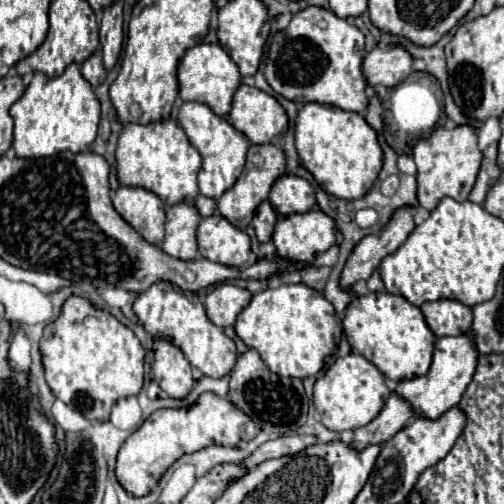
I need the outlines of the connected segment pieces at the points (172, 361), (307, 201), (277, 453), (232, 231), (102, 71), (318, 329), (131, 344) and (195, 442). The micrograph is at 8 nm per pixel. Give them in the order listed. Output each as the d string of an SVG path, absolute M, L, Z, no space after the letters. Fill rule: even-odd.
M163 339L155 349L153 375L159 387L173 399L185 399L195 385L191 365L185 355L173 343Z
M283 175L273 183L269 201L279 215L307 213L317 203L315 189L311 187L311 183L295 175Z
M313 435L279 437L279 439L263 443L257 451L253 451L249 457L245 457L239 465L245 467L245 469L253 469L267 459L277 459L277 457L283 457L283 455L295 455L295 453L299 453L299 451L303 451L309 445L315 445L315 443L317 443L317 437L313 437Z
M219 213L201 219L197 243L201 257L227 267L243 267L251 255L249 235L233 227Z
M99 49L87 61L81 63L81 73L91 83L91 87L97 87L99 83L103 83L103 79L107 77L107 69L101 61L101 51Z
M303 283L271 285L265 291L253 295L251 303L239 313L235 321L235 333L249 349L257 349L259 357L263 359L263 363L271 373L281 377L297 377L297 379L317 375L325 365L325 357L329 357L335 351L339 337L335 309L331 307L331 303L327 303L327 299L323 299L321 293L317 293L315 289Z
M71 297L65 301L61 315L43 333L41 353L45 365L45 379L57 399L77 409L89 421L107 421L111 407L123 399L133 397L143 389L143 357L145 351L131 329L121 325L107 311L93 307L83 297Z
M203 393L189 409L155 411L133 435L129 435L119 449L115 475L127 493L135 497L145 497L151 493L153 487L157 487L159 479L179 457L201 451L209 445L235 447L239 441L251 441L255 435L255 423L231 401L215 393Z

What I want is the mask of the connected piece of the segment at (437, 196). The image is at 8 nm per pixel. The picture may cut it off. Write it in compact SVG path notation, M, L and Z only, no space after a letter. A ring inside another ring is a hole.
M455 127L451 131L447 129L437 129L429 139L425 141L419 141L415 147L413 147L413 159L415 159L415 165L417 165L417 201L419 201L419 207L427 209L427 211L433 211L437 207L437 203L443 199L443 197L451 197L455 201L465 201L471 193L471 187L475 183L475 175L479 171L479 163L481 163L481 151L477 147L477 129L473 127Z

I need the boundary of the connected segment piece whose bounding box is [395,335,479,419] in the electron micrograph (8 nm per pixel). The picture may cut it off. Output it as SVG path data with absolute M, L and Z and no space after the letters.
M459 335L459 337L441 337L435 341L435 353L433 353L433 363L427 375L415 377L409 381L401 381L395 389L395 393L405 399L413 413L417 417L425 419L439 419L443 413L447 413L451 407L455 407L467 389L471 375L475 371L477 363L477 351L469 335Z

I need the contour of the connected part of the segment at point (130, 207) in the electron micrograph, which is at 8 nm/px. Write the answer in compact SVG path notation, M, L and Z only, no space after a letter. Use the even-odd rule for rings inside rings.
M119 187L113 197L115 211L151 245L161 245L165 211L161 199L141 187Z

